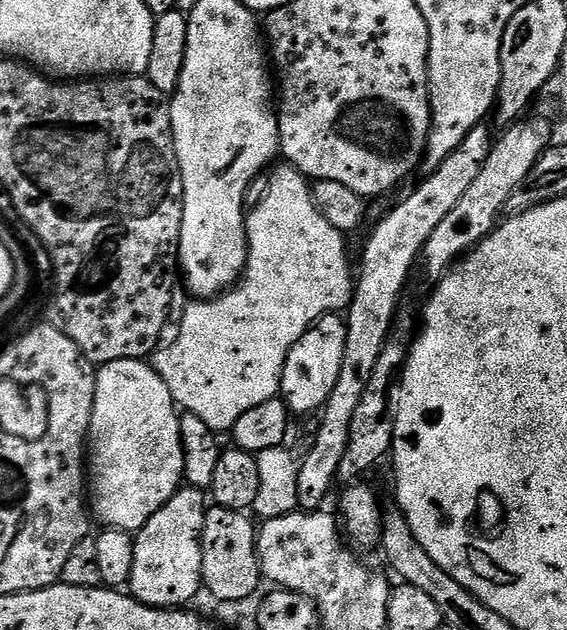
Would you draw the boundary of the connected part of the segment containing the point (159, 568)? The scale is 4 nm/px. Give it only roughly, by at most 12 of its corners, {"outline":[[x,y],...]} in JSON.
{"outline":[[181,488],[135,531],[127,593],[159,610],[201,593],[206,494]]}

